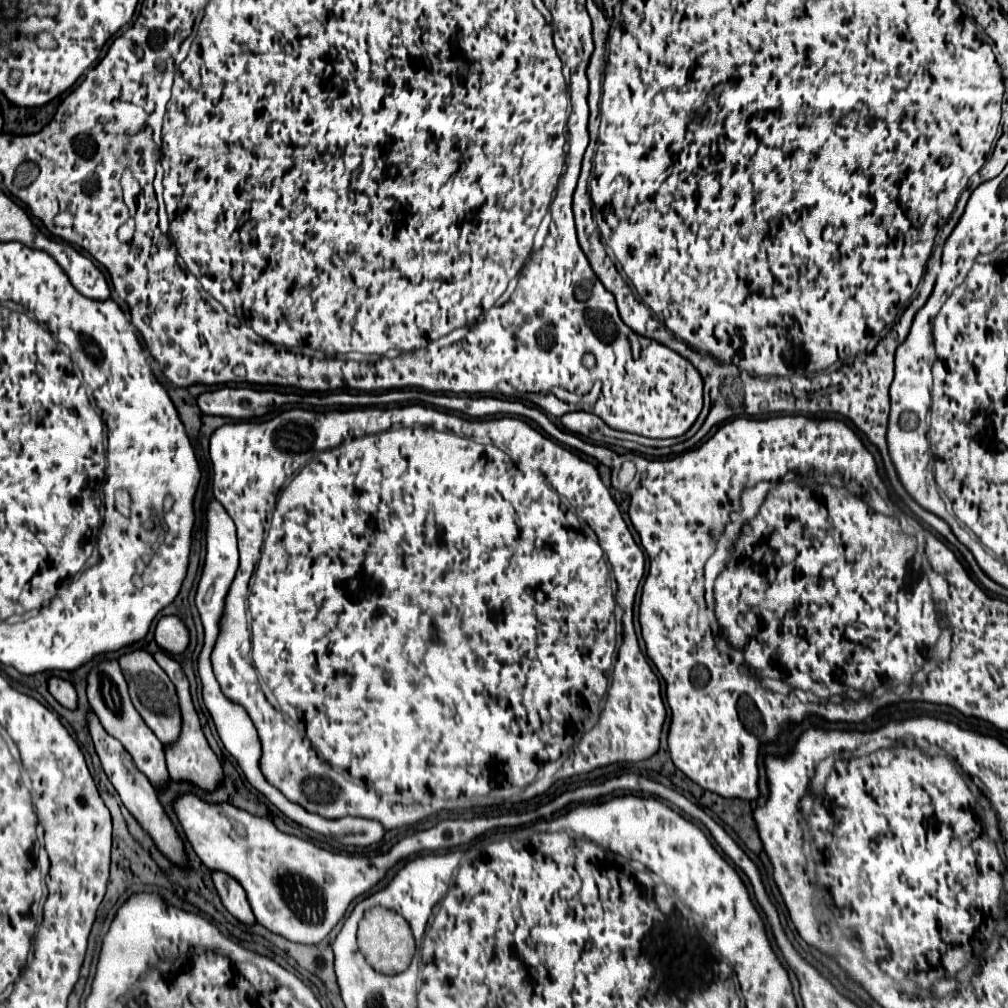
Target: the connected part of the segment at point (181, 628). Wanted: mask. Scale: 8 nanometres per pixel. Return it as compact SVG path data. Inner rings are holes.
M164 616L164 618L160 618L160 622L154 630L154 640L166 652L182 654L188 648L190 632L178 616Z

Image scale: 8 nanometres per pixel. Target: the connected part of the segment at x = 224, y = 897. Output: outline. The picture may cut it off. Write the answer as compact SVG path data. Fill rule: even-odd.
M212 872L212 880L214 880L214 886L220 894L220 900L224 904L224 908L242 924L246 926L254 926L256 924L256 918L252 914L252 908L246 900L246 892L244 888L234 880L230 878L228 874L222 874L222 872Z

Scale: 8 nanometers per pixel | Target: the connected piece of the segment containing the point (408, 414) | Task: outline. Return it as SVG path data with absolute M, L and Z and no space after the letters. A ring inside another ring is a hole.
M412 404L412 406L402 406L402 408L392 408L392 410L384 410L384 408L352 408L352 410L332 410L332 412L324 412L324 414L322 414L322 412L314 412L314 410L302 410L302 408L292 408L292 410L286 410L286 412L282 412L282 414L278 414L278 416L276 416L276 418L272 418L272 420L268 420L268 422L236 422L236 424L224 424L224 426L220 426L220 428L218 428L218 430L216 430L216 432L214 432L214 434L212 434L212 438L210 438L210 460L212 460L212 466L214 466L214 496L216 496L216 500L218 500L218 502L220 502L220 504L222 504L222 506L224 506L224 510L226 510L226 512L228 512L228 516L230 516L230 518L232 518L232 520L234 520L234 524L236 524L236 530L238 530L238 550L240 550L240 568L238 568L238 574L236 574L236 578L234 578L234 582L232 582L232 588L230 588L230 592L228 592L228 598L226 598L226 612L224 612L224 618L222 618L222 630L220 630L220 636L218 636L218 640L216 640L216 646L214 646L214 652L212 652L212 666L214 666L214 674L216 674L216 680L218 680L218 684L220 684L220 688L222 688L222 692L224 692L224 694L226 694L226 696L228 696L228 698L230 698L230 700L234 700L234 702L238 702L238 704L242 704L242 706L244 706L244 708L246 708L246 712L248 712L248 714L250 714L250 718L252 718L252 722L254 722L254 726L256 726L256 730L258 730L258 736L260 736L260 742L262 742L262 760L260 760L260 768L262 768L262 774L264 774L264 776L266 776L266 780L268 780L268 782L270 782L270 784L272 784L272 786L276 786L276 788L278 788L278 790L280 790L280 792L284 792L284 794L286 794L286 798L290 798L290 800L292 800L292 802L296 802L296 804L300 804L300 806L304 806L304 808L306 808L306 810L310 810L310 812L316 812L316 814L320 814L320 816L324 816L324 818L344 818L344 816L364 816L364 818L372 818L372 820L378 820L378 822L380 822L380 824L382 824L382 826L384 826L384 828L388 828L388 830L390 830L390 828L400 828L400 826L406 826L406 824L408 824L408 825L415 825L415 824L417 824L417 823L419 823L419 822L422 822L422 821L423 821L423 820L425 820L425 819L426 819L426 818L428 818L428 817L429 817L429 816L432 816L432 815L435 815L435 814L437 814L437 813L438 813L438 812L439 812L439 811L441 811L441 810L447 810L447 811L461 811L461 810L465 810L465 809L469 809L469 808L472 808L472 807L484 807L484 806L490 806L490 805L496 805L496 802L504 802L504 800L510 800L510 802L520 802L520 800L528 800L528 798L532 798L532 796L538 796L538 794L543 794L543 793L545 793L545 792L546 792L546 791L548 791L548 789L549 789L549 788L550 788L550 787L551 787L551 786L552 786L552 785L553 785L553 784L554 784L554 783L555 783L555 782L556 782L556 781L557 781L557 780L560 780L560 779L559 779L559 770L560 770L560 769L561 769L561 768L562 768L562 767L563 767L563 766L564 766L564 764L565 764L565 762L566 762L566 761L569 761L569 760L568 760L568 758L569 758L569 756L570 756L570 755L571 755L571 754L572 754L572 756L570 756L570 760L572 760L572 764L570 764L570 766L572 766L572 768L570 768L570 766L568 766L568 768L566 768L566 774L568 774L568 776L572 776L572 774L582 774L582 772L590 772L590 770L594 770L594 768L598 768L598 766L606 766L606 764L614 764L614 762L638 762L638 760L644 760L644 758L650 758L650 756L654 756L654 754L656 754L656 752L658 752L658 746L660 746L660 732L662 732L662 724L664 724L664 718L666 718L666 708L664 708L664 704L662 704L662 696L660 696L660 682L658 682L658 678L656 678L656 674L654 674L654 672L652 672L652 668L650 668L650 665L649 665L649 662L648 662L648 660L647 660L647 658L640 658L640 656L644 656L644 654L642 654L642 652L640 652L640 648L638 648L638 640L637 640L637 636L636 636L636 633L635 633L635 629L634 629L634 624L633 624L633 606L634 606L634 600L635 600L635 595L636 595L636 592L637 592L637 589L638 589L638 586L639 586L639 584L640 584L640 581L641 581L641 580L642 580L642 576L644 576L644 554L642 554L642 550L640 550L640 548L638 548L638 546L636 546L636 542L634 542L634 538L632 538L632 534L630 534L630 530L628 530L628 526L626 526L626 522L624 522L624 520L622 520L622 514L620 514L620 510L618 510L618 506L616 506L616 502L614 502L614 498L612 498L612 496L610 496L610 490L608 490L608 488L606 488L606 486L604 486L604 482L602 482L602 480L600 480L600 476L598 476L598 470L596 470L596 468L594 468L594 466L592 466L592 464L590 464L590 462L586 462L586 460L582 460L582 458L578 458L578 456L576 456L576 454L572 454L572 452L570 452L570 450L568 450L568 448L562 448L562 446L558 446L558 442L554 442L554 440L550 440L550 438L546 438L546 436L542 436L542 434L540 434L540 432L536 432L536 430L534 430L534 428L530 428L530 426L528 426L528 424L526 424L526 422L524 422L524 420L518 420L518 418L498 418L498 420L464 420L464 418L458 418L458 416L452 416L452 414L446 414L446 412L438 412L438 410L434 410L434 408L426 408L426 406L418 406L418 404ZM562 498L566 498L566 500L568 500L568 502L570 502L570 506L572 506L572 510L570 510L570 508L568 508L568 506L566 506L566 504L564 504L564 502L562 502ZM597 536L598 536L598 540L608 540L608 554L604 554L604 550L602 550L602 546L600 546L600 542L597 542ZM606 562L608 562L608 564L610 564L610 566L612 566L612 572L614 572L614 580L616 580L616 584L617 584L617 590L616 590L616 602L618 602L618 604L620 604L620 606L621 606L621 607L622 607L622 608L623 608L623 610L624 610L624 614L623 614L623 617L622 617L622 623L623 623L623 629L622 629L622 636L623 636L623 640L622 640L622 644L620 644L620 650L618 650L618 658L616 658L616 666L614 666L614 680L612 680L612 686L610 686L610 690L606 690L606 688L608 688L608 670L610 670L610 666L612 666L612 654L614 654L614 650L616 650L616 622L614 622L614 606L616 606L616 602L614 602L614 596L612 596L612 590L610 590L610 570L608 570L608 564L606 564ZM364 574L370 574L370 578L372 578L372 584L370 584L370 588L368 588L368 586L366 586L366 588L364 588L364 586L362 586L362 580L364 580L364 578L366 578L366 576L364 576ZM246 598L248 598L248 608L250 608L250 616L252 616L252 622L250 622L250 626L248 626L248 624L246 624ZM606 692L608 692L608 696L606 696L606 702L604 702L604 710L600 710L600 708L598 708L598 702L600 702L600 700L602 700L602 696L604 696L604 694L606 694ZM472 712L482 712L482 716L476 716L476 718L474 718L474 716L472 716ZM596 714L598 714L598 722L596 722L596 724L594 724L594 726L592 726L592 728L590 728L590 730L588 730L588 732L583 732L583 733L581 733L581 732L580 732L580 728L582 728L582 726L578 726L578 722L584 722L584 720L588 720L588 718L590 718L590 716L596 716ZM372 788L376 788L376 790L378 790L378 792L388 792L388 794L394 794L394 792L396 792L396 790L400 790L400 792L402 792L402 790L404 790L404 798L406 798L406 800L408 800L408 802L422 802L422 804L408 804L408 802L398 802L398 798L380 798L380 794L376 794L376 790L372 790Z

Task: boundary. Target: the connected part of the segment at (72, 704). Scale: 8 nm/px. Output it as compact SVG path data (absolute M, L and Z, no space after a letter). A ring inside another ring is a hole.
M50 678L48 682L48 690L50 694L68 710L76 710L78 706L78 698L76 698L76 690L74 686L68 682L68 680L62 680L62 678Z

